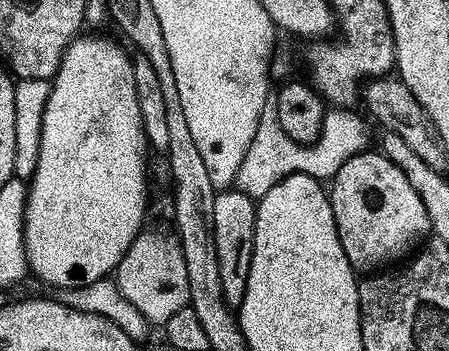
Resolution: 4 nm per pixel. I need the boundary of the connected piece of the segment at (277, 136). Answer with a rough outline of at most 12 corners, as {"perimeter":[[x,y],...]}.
{"perimeter":[[344,109],[318,142],[292,140],[264,113],[235,186],[259,197],[288,175],[331,180],[369,146]]}

